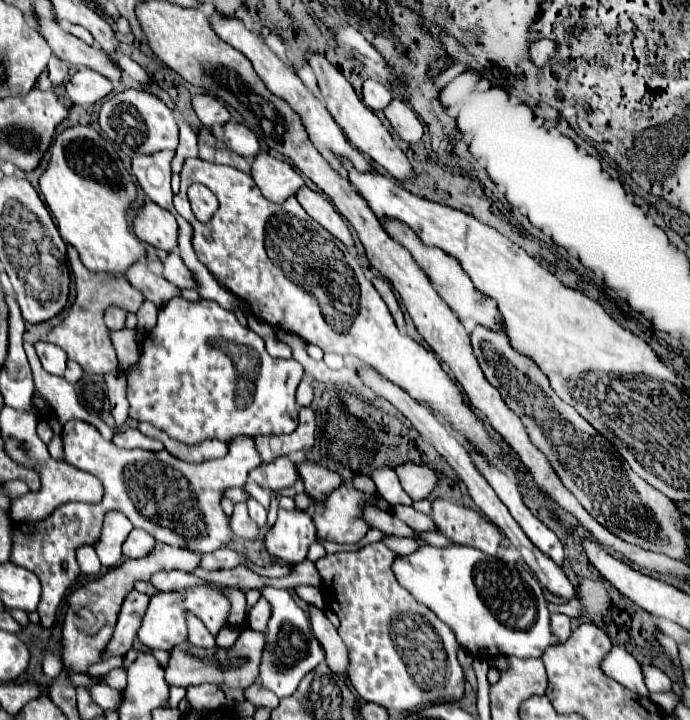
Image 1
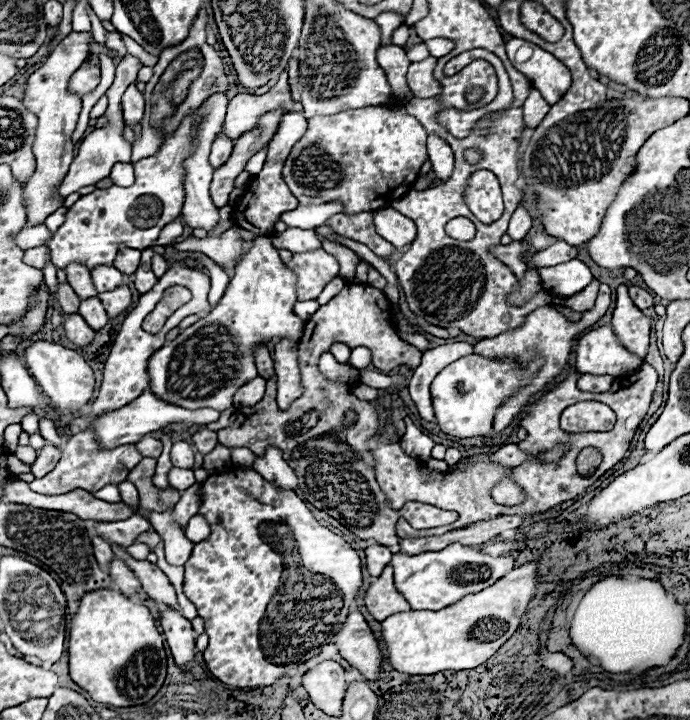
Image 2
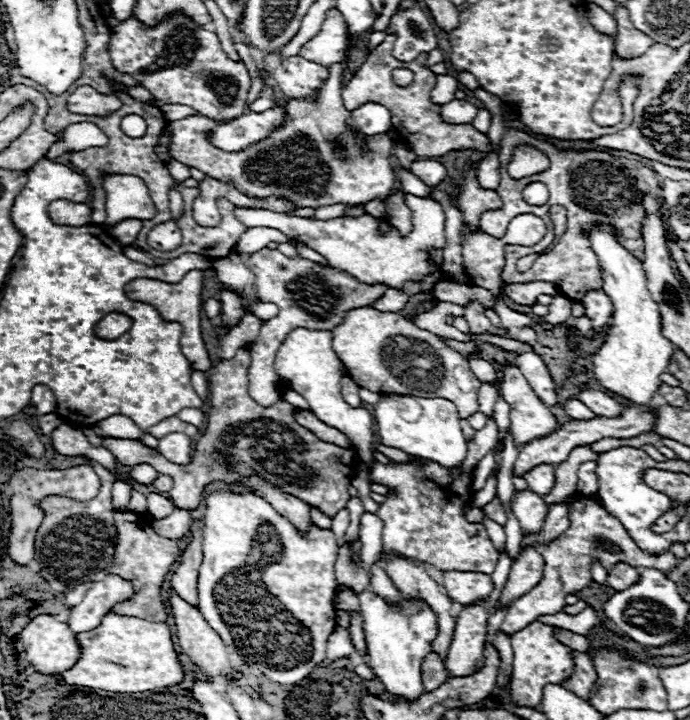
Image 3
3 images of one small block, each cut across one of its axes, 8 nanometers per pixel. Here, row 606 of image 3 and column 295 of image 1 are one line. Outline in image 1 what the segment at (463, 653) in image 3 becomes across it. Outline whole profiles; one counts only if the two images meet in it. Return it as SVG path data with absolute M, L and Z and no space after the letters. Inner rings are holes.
M276 458L252 470L250 478L266 490L280 490L294 486L300 480L300 474L296 474L296 464L290 458Z

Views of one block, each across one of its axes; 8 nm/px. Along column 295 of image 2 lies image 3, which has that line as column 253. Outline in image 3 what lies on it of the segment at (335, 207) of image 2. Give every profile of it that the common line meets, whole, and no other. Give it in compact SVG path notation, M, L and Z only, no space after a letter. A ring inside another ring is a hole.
M406 194L406 204L412 210L414 230L402 236L394 226L386 234L380 234L380 220L364 214L356 218L332 218L332 220L314 220L288 216L270 210L254 210L254 208L236 208L235 216L248 228L269 227L282 232L288 238L302 242L304 246L322 254L328 264L336 270L342 270L364 284L386 284L388 288L402 290L404 282L422 282L426 276L440 270L430 260L430 250L442 250L446 246L444 238L444 210L438 202L430 198L416 198Z

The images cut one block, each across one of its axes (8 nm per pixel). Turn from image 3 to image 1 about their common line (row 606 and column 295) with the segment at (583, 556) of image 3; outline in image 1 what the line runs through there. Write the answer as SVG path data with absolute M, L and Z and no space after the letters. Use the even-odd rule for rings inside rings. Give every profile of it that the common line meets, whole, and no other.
M278 508L278 520L266 534L266 548L272 556L298 564L306 560L308 546L317 540L312 516L304 510Z

